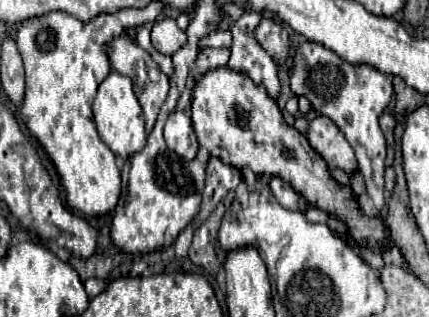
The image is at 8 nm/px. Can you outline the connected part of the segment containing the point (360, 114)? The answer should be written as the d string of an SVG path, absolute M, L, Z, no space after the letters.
M303 41L295 55L295 67L291 73L291 91L297 97L305 95L317 113L327 115L337 123L337 127L343 131L343 135L347 137L347 141L355 151L355 157L359 161L359 171L365 177L367 195L371 197L375 207L381 213L385 213L387 209L385 181L383 181L385 137L379 127L379 117L389 105L393 95L393 85L387 79L387 75L369 65L351 65L327 47L319 43Z

